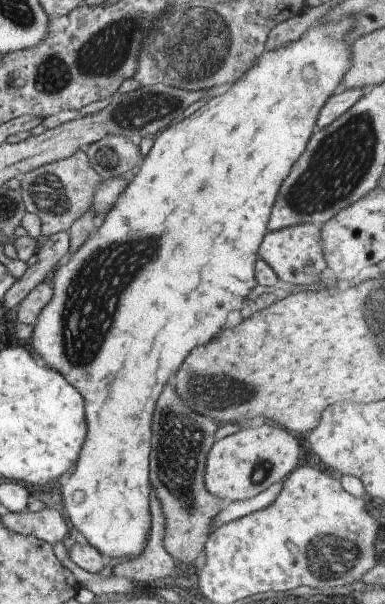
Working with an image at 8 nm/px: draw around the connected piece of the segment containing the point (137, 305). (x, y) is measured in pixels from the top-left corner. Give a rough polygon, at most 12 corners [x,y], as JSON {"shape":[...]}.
{"shape":[[354,19],[153,138],[27,342],[79,390],[60,496],[133,558],[151,414],[256,285]]}

